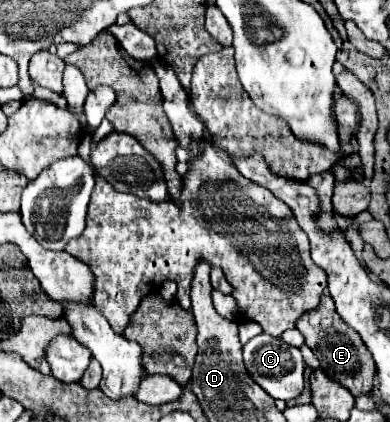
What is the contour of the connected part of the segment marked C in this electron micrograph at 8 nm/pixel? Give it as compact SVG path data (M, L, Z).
M260 333L256 339L250 339L242 347L242 353L244 353L244 363L246 363L246 369L248 369L250 377L270 397L288 401L288 399L294 399L294 397L298 397L302 393L302 389L304 389L304 367L306 365L304 365L304 359L302 359L302 355L300 355L300 351L296 347L286 345L278 337Z

